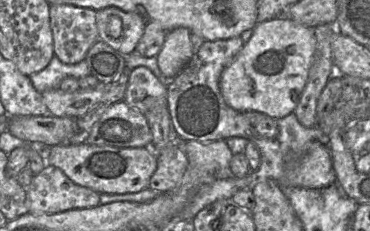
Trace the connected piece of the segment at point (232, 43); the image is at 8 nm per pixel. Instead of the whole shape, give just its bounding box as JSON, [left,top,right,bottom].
[167,36,267,144]

